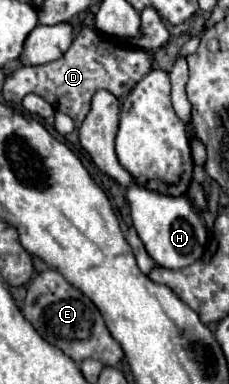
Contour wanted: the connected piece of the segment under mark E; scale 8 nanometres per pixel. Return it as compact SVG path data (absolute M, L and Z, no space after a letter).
M56 269L42 271L30 281L22 313L50 345L58 347L64 355L68 355L76 363L94 355L94 359L98 359L100 363L116 367L124 357L120 343L106 329L100 311Z

